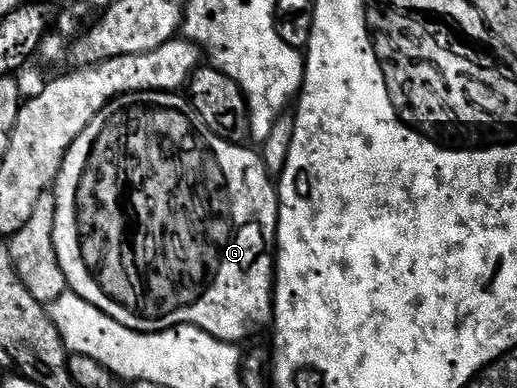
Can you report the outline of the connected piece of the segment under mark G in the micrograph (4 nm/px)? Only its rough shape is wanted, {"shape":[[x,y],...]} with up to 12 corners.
{"shape":[[178,92],[55,180],[70,292],[133,331],[275,315],[279,191]]}

